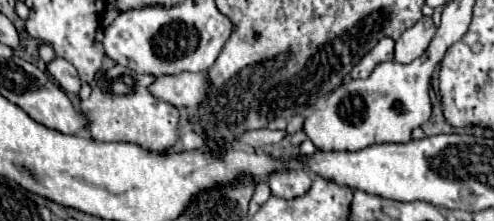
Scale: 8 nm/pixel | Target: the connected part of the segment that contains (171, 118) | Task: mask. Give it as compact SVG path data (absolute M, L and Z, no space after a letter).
M115 65L105 71L99 79L95 79L93 91L87 101L81 101L79 109L87 119L87 131L95 141L125 141L135 143L147 151L163 153L175 143L175 129L179 121L179 111L165 103L155 99L147 87L155 77L135 73L127 67Z

